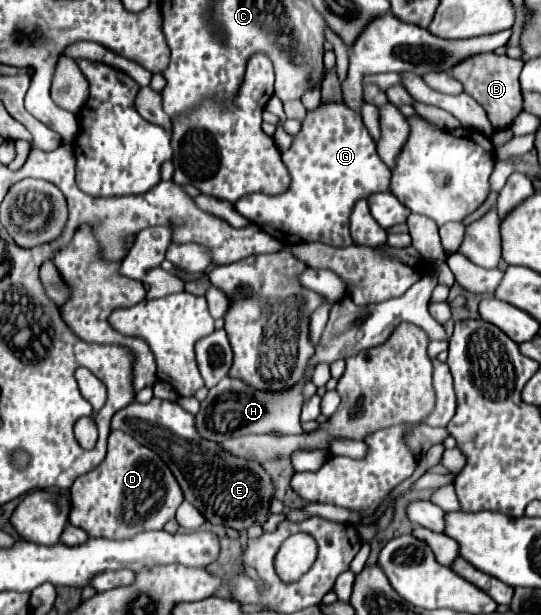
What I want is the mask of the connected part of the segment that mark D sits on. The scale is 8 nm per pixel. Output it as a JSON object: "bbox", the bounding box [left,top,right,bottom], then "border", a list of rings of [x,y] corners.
{"bbox":[69,431,183,539],"border":[[[111,431],[109,443],[107,443],[107,457],[103,459],[99,467],[75,479],[75,483],[71,485],[71,503],[73,503],[71,513],[69,513],[71,525],[79,525],[91,537],[125,539],[143,531],[163,529],[163,525],[175,517],[177,507],[183,503],[183,493],[179,491],[179,485],[171,469],[159,459],[159,455],[155,455],[149,447],[139,445],[129,433]]]}

